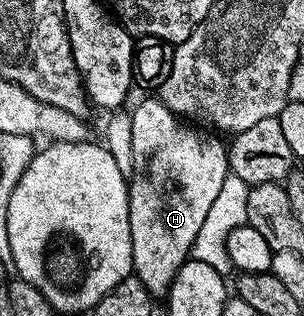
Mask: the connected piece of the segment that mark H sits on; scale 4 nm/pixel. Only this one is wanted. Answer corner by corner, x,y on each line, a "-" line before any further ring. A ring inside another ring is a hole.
160,98
139,101
131,108
131,115
134,174
128,185
133,272
154,298
161,298
168,293
171,282
186,260
190,259
195,234
199,234
199,229
206,221
207,210
214,205
222,189
223,178
230,174
229,150
220,135
210,134
192,123
183,122
182,117
175,115

